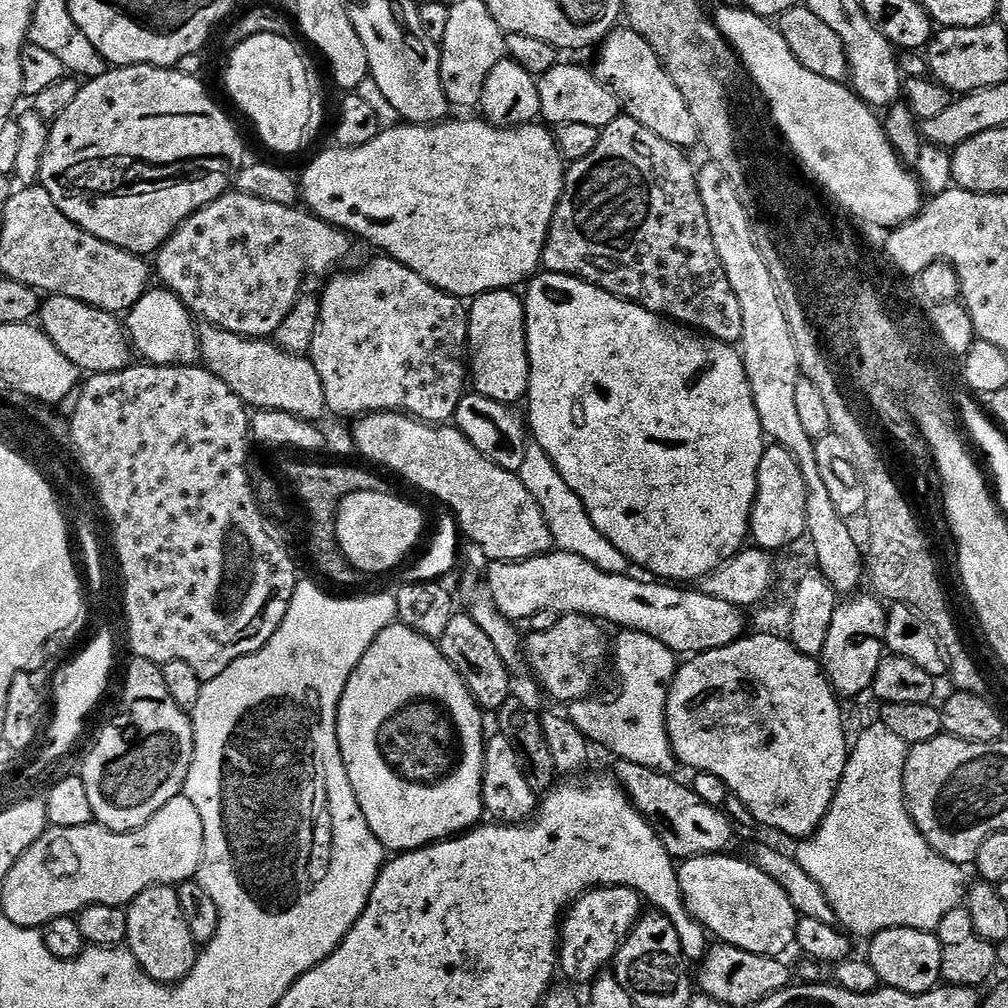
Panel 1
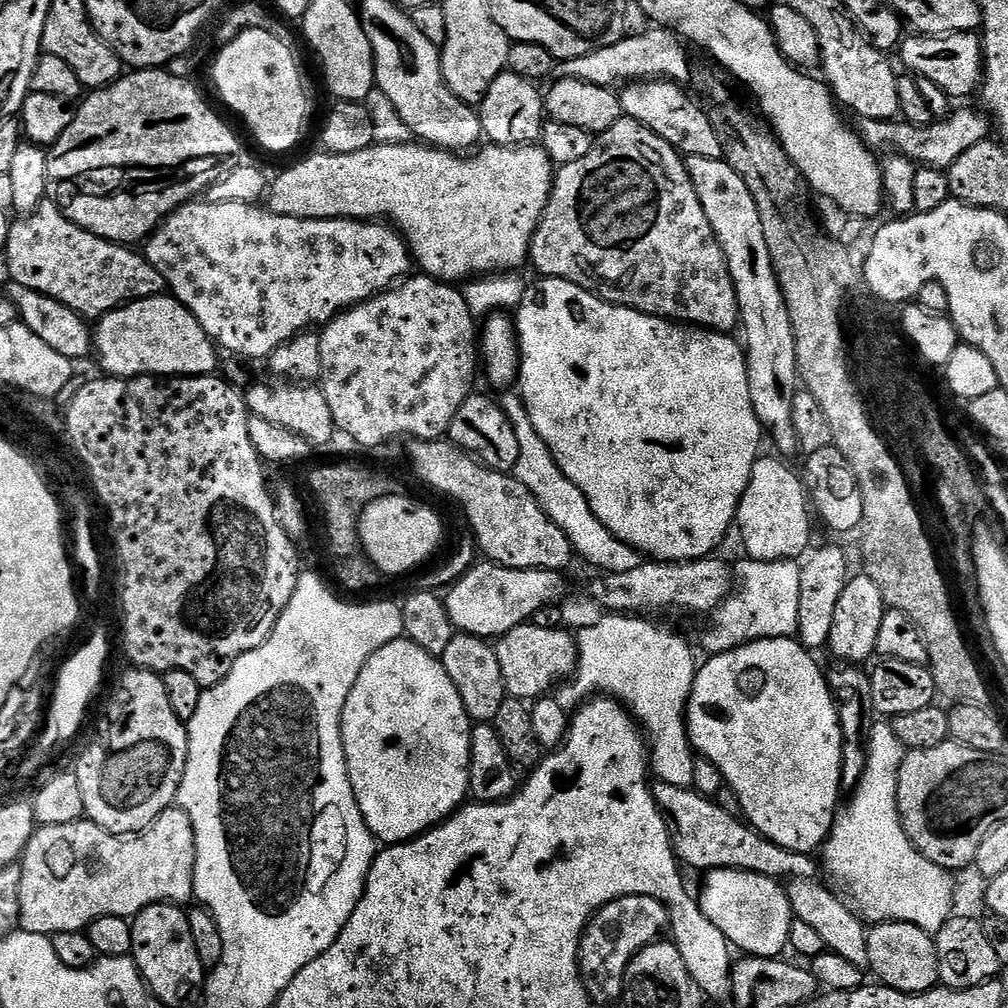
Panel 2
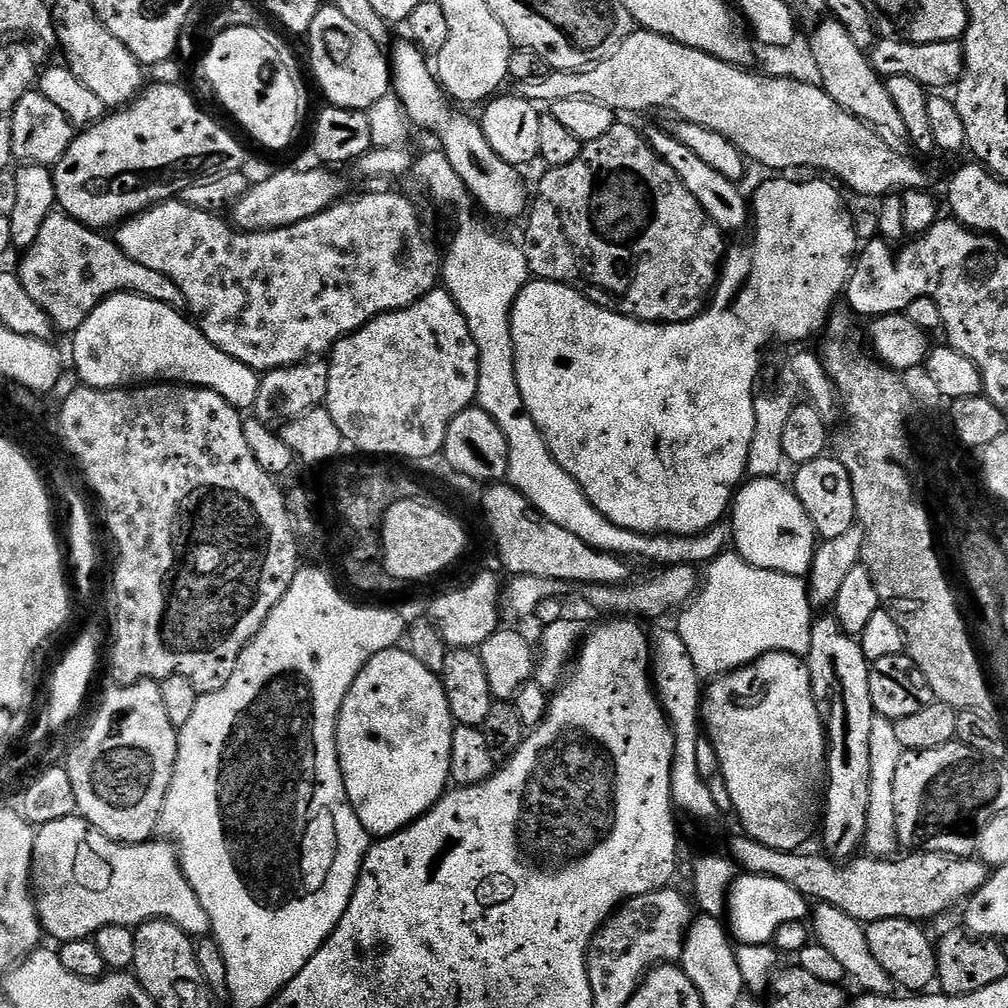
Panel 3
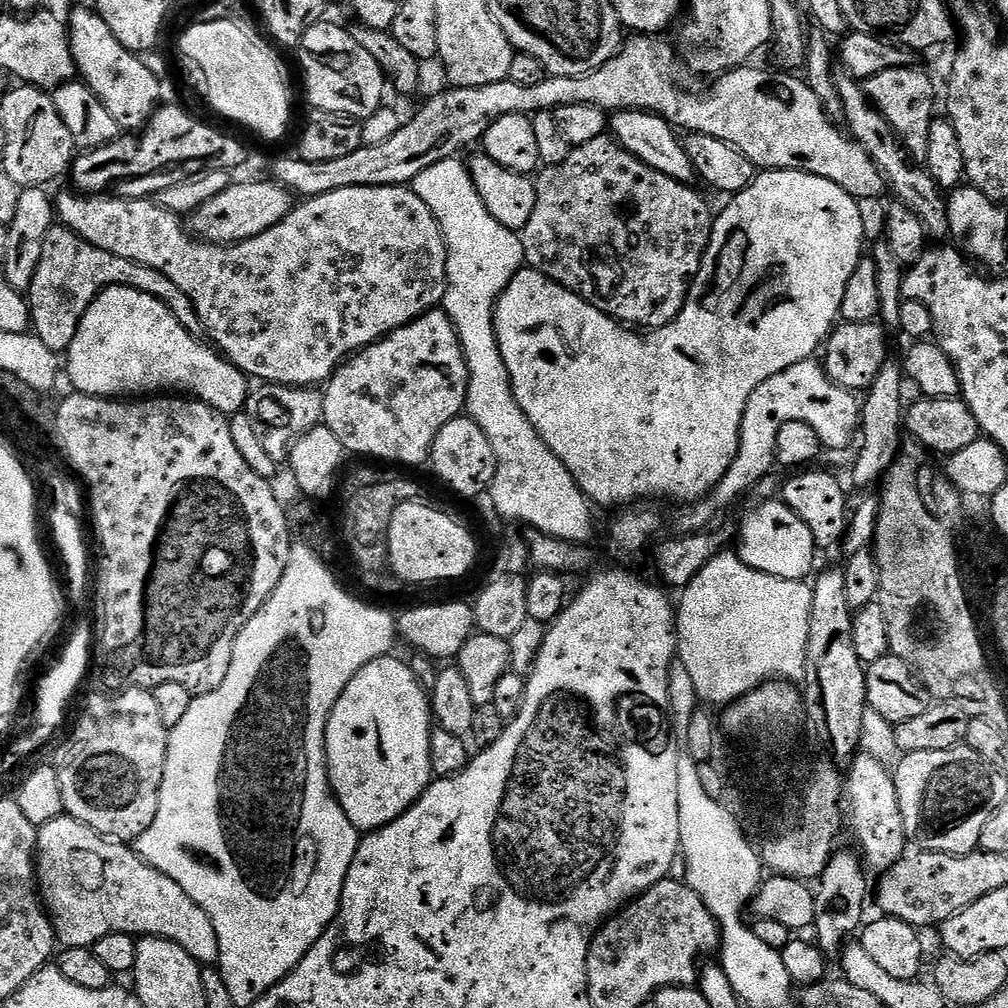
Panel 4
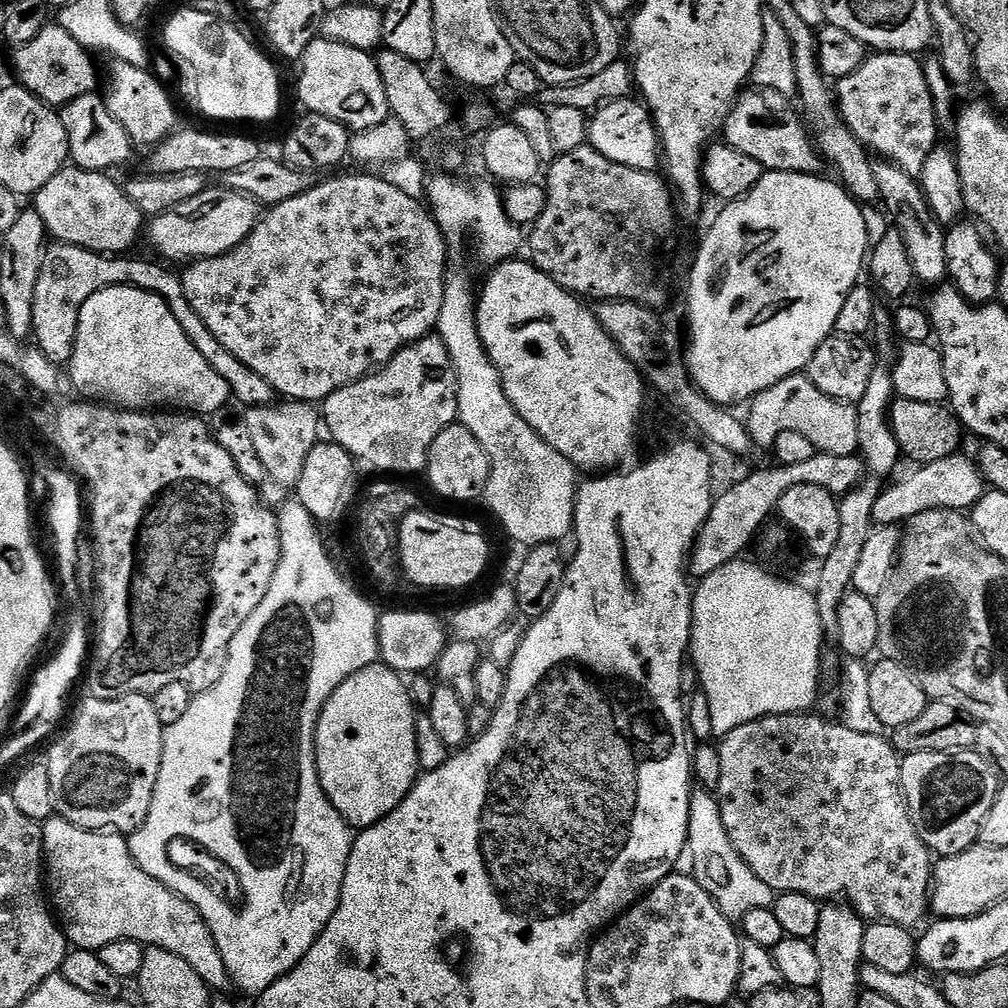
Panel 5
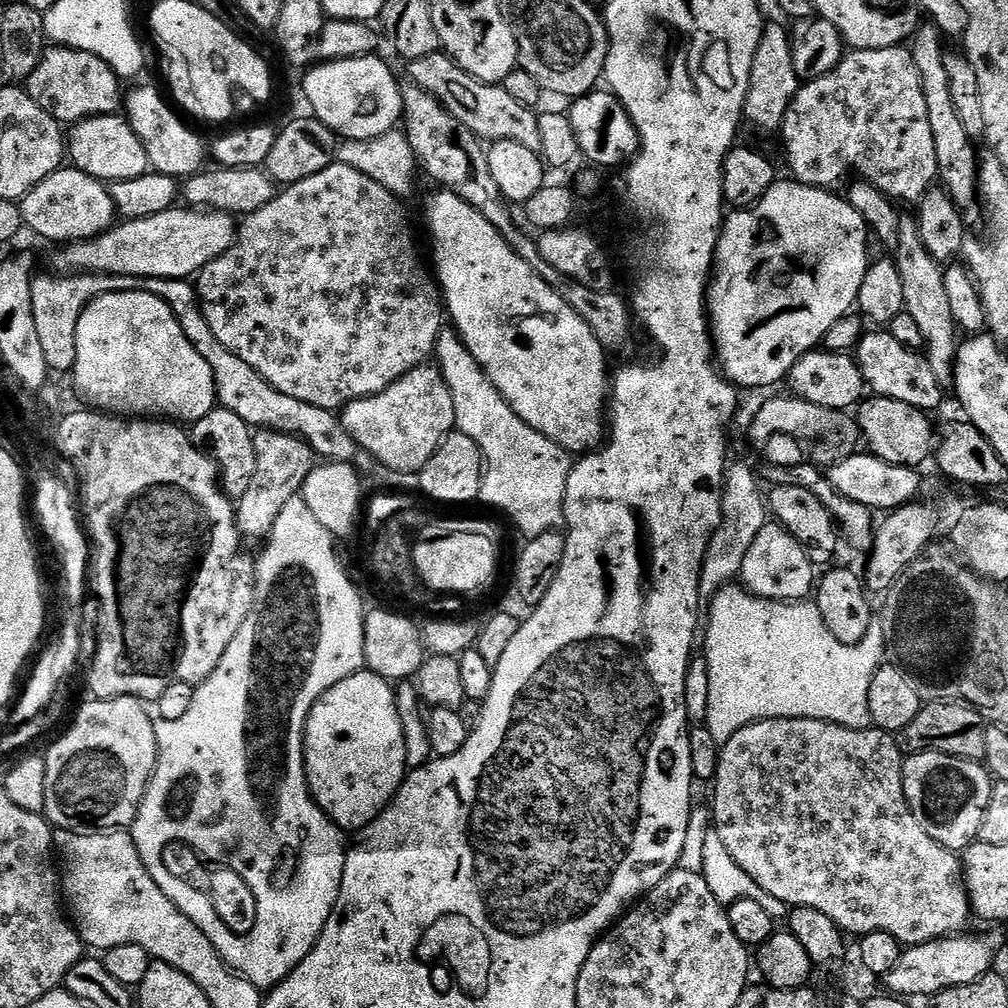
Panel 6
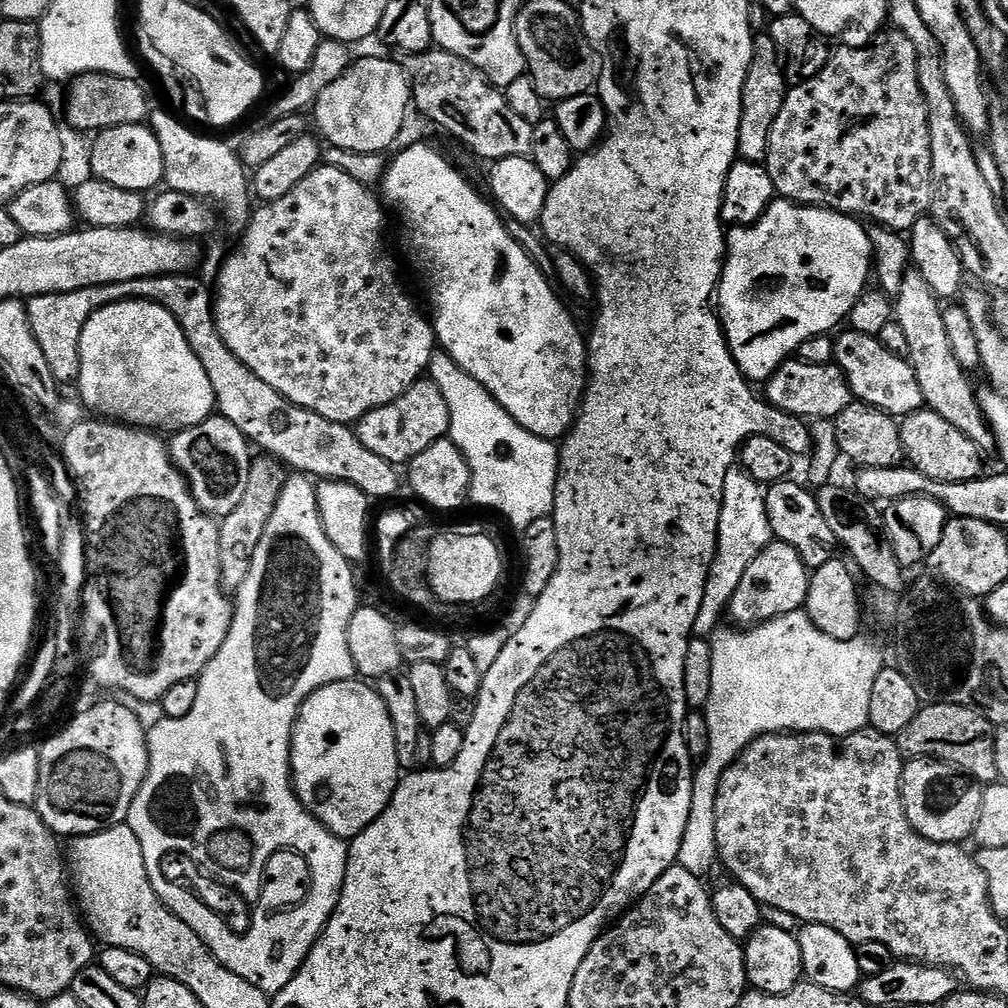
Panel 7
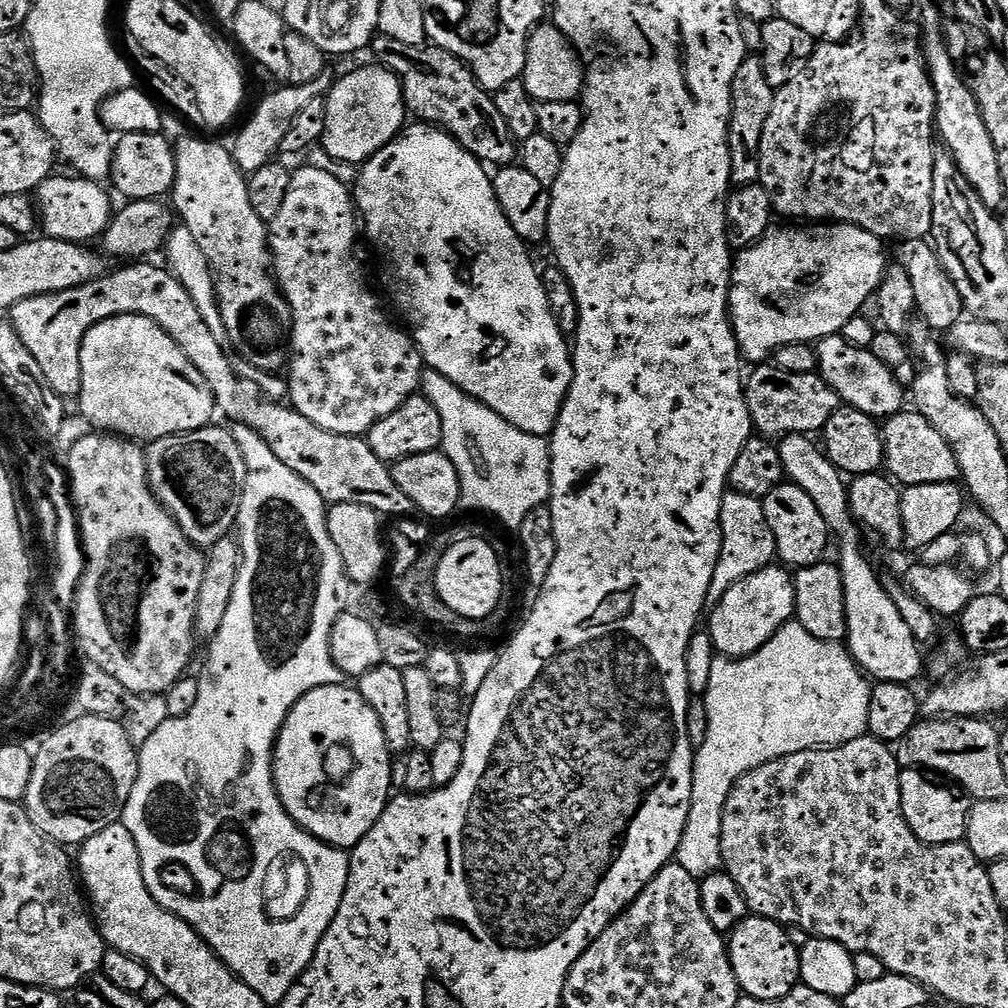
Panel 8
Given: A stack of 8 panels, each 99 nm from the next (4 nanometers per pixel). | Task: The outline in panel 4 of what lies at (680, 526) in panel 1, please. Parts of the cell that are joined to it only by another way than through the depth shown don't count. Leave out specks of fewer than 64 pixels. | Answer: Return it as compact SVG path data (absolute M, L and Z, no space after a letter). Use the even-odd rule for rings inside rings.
M764 170L749 188L735 193L729 200L732 201L712 221L712 237L686 306L680 311L678 318L664 328L641 334L607 316L558 282L546 278L546 274L527 266L514 274L500 296L500 301L496 303L496 337L502 358L506 362L506 370L510 374L514 398L518 398L518 406L522 406L534 430L538 430L542 442L546 442L546 446L550 446L550 450L558 454L562 466L570 470L574 482L593 505L601 504L604 508L619 509L621 506L635 505L632 504L635 500L656 500L659 496L665 496L668 500L703 500L710 490L714 490L714 486L718 486L718 482L722 482L726 470L730 470L738 454L740 427L746 402L750 402L750 394L754 394L754 390L758 390L758 386L762 386L766 378L782 374L782 370L815 357L818 349L827 341L828 333L841 319L842 294L846 294L846 282L850 282L850 274L854 274L854 270L860 265L860 251L864 248L864 216L860 213L861 205L855 198L846 194L842 186L814 174Z

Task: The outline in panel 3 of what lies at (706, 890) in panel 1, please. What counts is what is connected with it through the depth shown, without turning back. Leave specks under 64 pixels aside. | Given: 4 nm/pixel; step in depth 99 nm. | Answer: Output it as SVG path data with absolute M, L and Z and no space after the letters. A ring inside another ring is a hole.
M740 874L728 890L726 924L731 935L737 941L740 939L741 945L771 945L775 941L778 926L786 926L786 922L807 921L809 916L809 901L798 890L794 890L794 886L786 886L786 882L778 878Z

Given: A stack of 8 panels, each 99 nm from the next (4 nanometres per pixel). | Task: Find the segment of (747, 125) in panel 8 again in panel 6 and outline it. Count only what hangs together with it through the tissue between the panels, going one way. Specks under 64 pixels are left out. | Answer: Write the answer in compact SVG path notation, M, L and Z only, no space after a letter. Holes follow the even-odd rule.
M765 23L764 33L758 42L758 50L754 50L754 66L750 66L750 86L744 103L744 120L752 123L760 132L779 133L784 126L786 110L790 110L790 102L796 97L802 81L794 70L792 57L792 36L780 24Z

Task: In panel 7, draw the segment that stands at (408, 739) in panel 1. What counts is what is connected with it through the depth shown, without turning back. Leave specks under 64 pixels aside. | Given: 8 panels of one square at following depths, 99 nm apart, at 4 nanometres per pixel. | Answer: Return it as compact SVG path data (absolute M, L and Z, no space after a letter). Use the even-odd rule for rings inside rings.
M353 678L327 684L310 694L292 731L292 787L311 816L341 840L350 842L382 815L401 779L394 722L390 722L390 710L386 710L386 702L382 702L371 683Z

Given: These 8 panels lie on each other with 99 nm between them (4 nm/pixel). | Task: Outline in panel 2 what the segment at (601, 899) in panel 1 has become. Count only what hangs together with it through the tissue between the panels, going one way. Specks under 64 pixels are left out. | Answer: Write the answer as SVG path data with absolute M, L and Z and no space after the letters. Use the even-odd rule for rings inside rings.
M641 892L633 896L623 896L592 915L580 935L578 962L580 977L586 986L593 1005L608 1004L611 1000L619 1001L624 990L626 966L646 945L661 939L668 928L668 910L661 900L643 896Z

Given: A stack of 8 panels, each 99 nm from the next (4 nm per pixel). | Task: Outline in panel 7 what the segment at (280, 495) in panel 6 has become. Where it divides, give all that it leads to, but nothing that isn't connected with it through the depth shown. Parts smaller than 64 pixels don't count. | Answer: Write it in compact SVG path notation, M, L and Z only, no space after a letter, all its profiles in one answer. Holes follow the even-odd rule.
M267 454L257 455L250 466L250 482L246 482L246 494L242 502L229 516L219 521L218 562L220 583L225 589L235 590L242 586L242 582L246 582L254 550L258 550L258 542L262 542L262 530L266 530L266 522L270 522L270 514L274 514L274 506L282 494L285 479L284 464Z

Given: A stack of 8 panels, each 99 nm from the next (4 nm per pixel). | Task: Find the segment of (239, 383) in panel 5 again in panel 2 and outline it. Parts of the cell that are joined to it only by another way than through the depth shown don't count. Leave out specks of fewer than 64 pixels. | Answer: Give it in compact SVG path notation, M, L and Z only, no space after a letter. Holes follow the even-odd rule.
M45 202L39 204L34 211L13 219L10 240L6 242L3 259L8 259L8 272L15 283L26 286L30 290L38 290L38 294L46 294L74 310L89 322L99 321L107 312L113 312L133 300L145 300L147 296L159 296L166 285L162 274L154 270L154 266L135 247L126 244L115 244L113 240L102 238L98 234L80 228L57 204Z

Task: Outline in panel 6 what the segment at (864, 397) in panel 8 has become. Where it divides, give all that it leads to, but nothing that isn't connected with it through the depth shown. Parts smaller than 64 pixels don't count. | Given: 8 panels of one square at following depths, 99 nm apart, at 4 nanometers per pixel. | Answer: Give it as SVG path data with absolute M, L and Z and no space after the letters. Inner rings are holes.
M865 331L854 355L860 363L865 385L875 395L906 402L906 406L921 408L929 414L935 413L935 408L943 402L945 389L938 382L938 378L934 378L934 370L930 370L927 355L921 354L915 348L902 346L902 342L898 342L898 338L894 338L891 332Z

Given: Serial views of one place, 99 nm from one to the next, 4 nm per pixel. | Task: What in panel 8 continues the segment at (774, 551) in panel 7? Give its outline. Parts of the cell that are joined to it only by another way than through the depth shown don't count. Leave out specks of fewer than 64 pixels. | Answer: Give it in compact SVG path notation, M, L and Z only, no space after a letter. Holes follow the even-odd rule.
M773 562L747 574L725 592L719 604L706 616L706 631L721 657L740 660L754 654L782 630L796 614L796 581L787 567Z

